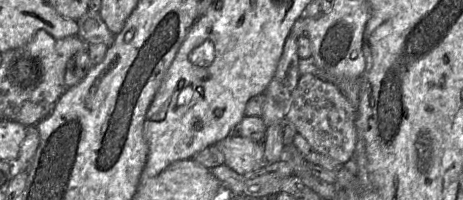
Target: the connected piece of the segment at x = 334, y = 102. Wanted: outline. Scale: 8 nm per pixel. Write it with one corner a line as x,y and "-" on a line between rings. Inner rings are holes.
313,74
300,75
293,92
285,121
292,123
297,133
302,135
312,151
329,156
345,164
354,154
357,128
356,111
348,98
334,83

